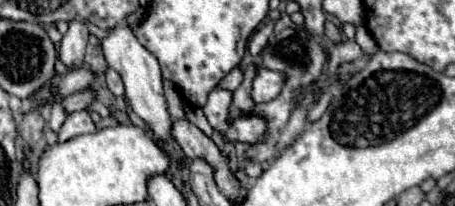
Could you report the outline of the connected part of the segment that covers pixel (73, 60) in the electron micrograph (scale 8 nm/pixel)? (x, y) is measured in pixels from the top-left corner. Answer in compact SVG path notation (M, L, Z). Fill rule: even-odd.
M71 21L67 35L61 39L59 45L59 61L63 61L69 69L79 69L85 57L89 31L81 21Z

